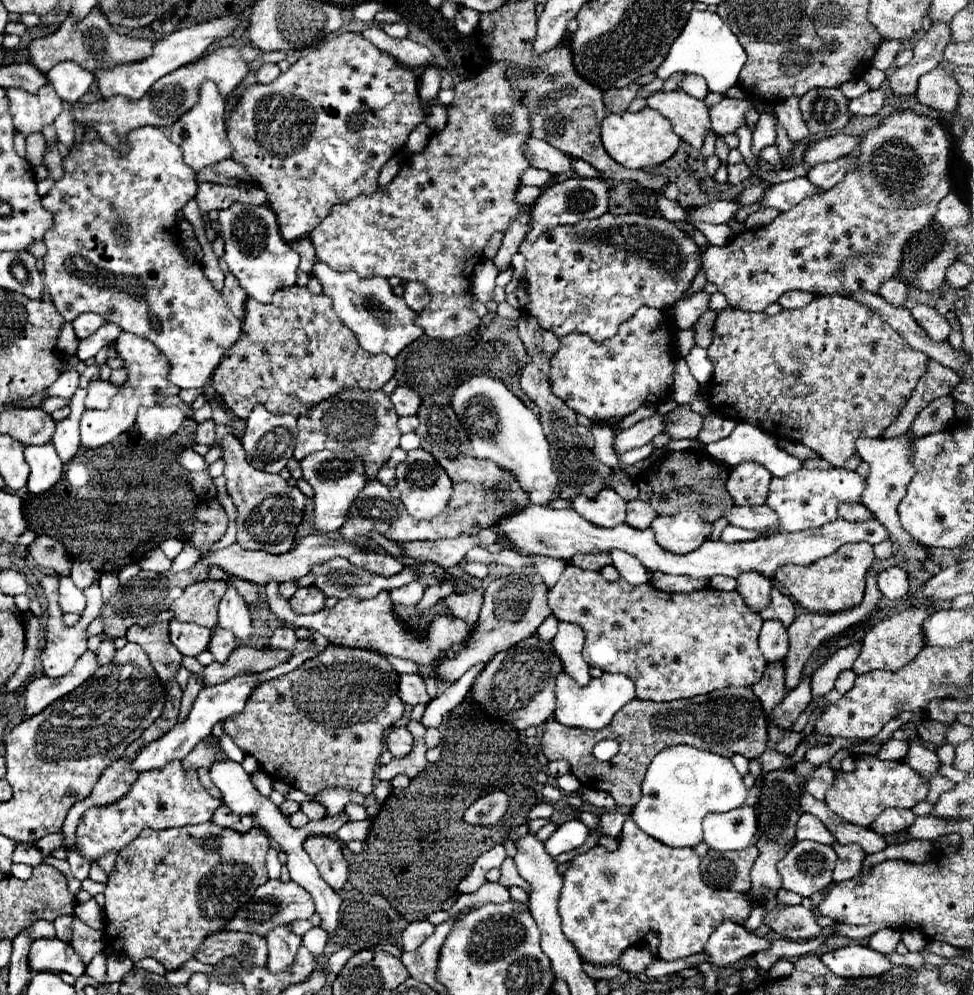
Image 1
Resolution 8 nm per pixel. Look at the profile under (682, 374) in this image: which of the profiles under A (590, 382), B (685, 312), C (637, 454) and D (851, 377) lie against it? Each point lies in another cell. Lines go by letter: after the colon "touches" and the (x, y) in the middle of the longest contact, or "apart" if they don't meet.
A: touches (672, 376)
B: apart
C: apart
D: touches (705, 400)

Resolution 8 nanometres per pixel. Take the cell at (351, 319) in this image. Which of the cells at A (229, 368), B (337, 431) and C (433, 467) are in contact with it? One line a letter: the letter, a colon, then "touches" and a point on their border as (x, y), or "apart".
A: touches (352, 331)
B: apart
C: apart

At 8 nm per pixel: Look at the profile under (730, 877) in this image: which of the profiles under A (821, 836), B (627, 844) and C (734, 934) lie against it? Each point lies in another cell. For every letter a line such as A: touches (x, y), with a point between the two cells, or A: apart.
A: apart
B: touches (712, 887)
C: apart

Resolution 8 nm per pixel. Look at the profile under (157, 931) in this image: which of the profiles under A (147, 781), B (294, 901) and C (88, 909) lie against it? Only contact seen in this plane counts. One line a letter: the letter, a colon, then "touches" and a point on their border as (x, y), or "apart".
A: touches (162, 829)
B: touches (245, 903)
C: touches (104, 918)

